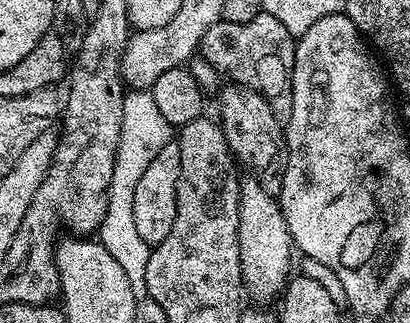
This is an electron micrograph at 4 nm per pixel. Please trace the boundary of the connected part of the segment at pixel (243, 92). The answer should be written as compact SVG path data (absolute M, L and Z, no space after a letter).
M229 83L220 90L221 117L219 124L225 136L225 143L230 154L233 153L254 174L262 175L268 169L273 169L282 164L285 153L285 134L282 122L275 119L268 101L256 93L254 89L248 89L246 85Z

